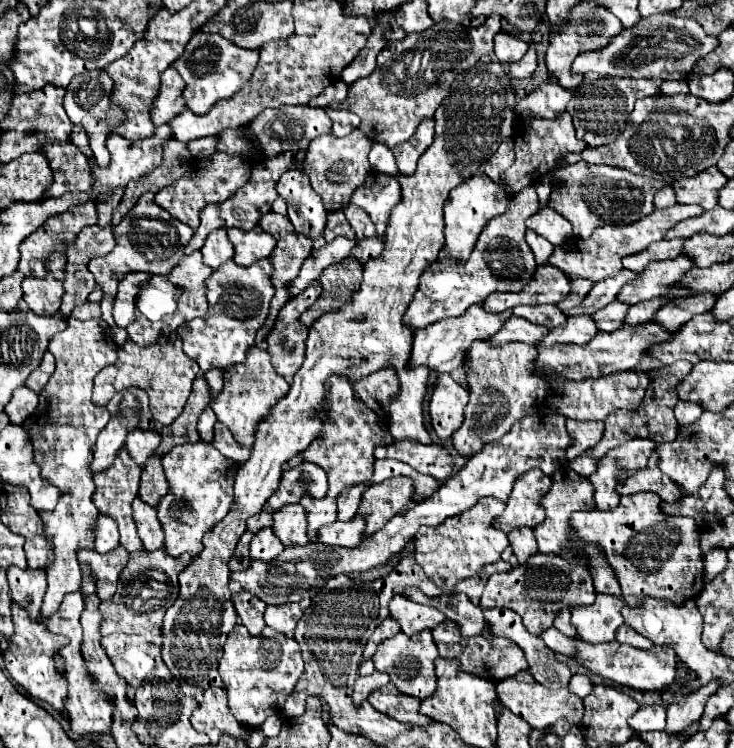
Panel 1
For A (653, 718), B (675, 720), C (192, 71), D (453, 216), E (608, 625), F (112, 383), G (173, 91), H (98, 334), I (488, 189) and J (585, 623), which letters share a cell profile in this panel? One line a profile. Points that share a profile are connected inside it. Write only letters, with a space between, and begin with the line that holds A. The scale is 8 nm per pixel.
A
B
C
D I
E J
F
G
H

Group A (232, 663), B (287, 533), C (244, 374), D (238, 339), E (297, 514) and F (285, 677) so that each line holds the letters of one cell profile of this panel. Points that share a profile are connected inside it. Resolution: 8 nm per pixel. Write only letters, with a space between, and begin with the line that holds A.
A F
B E
C
D

